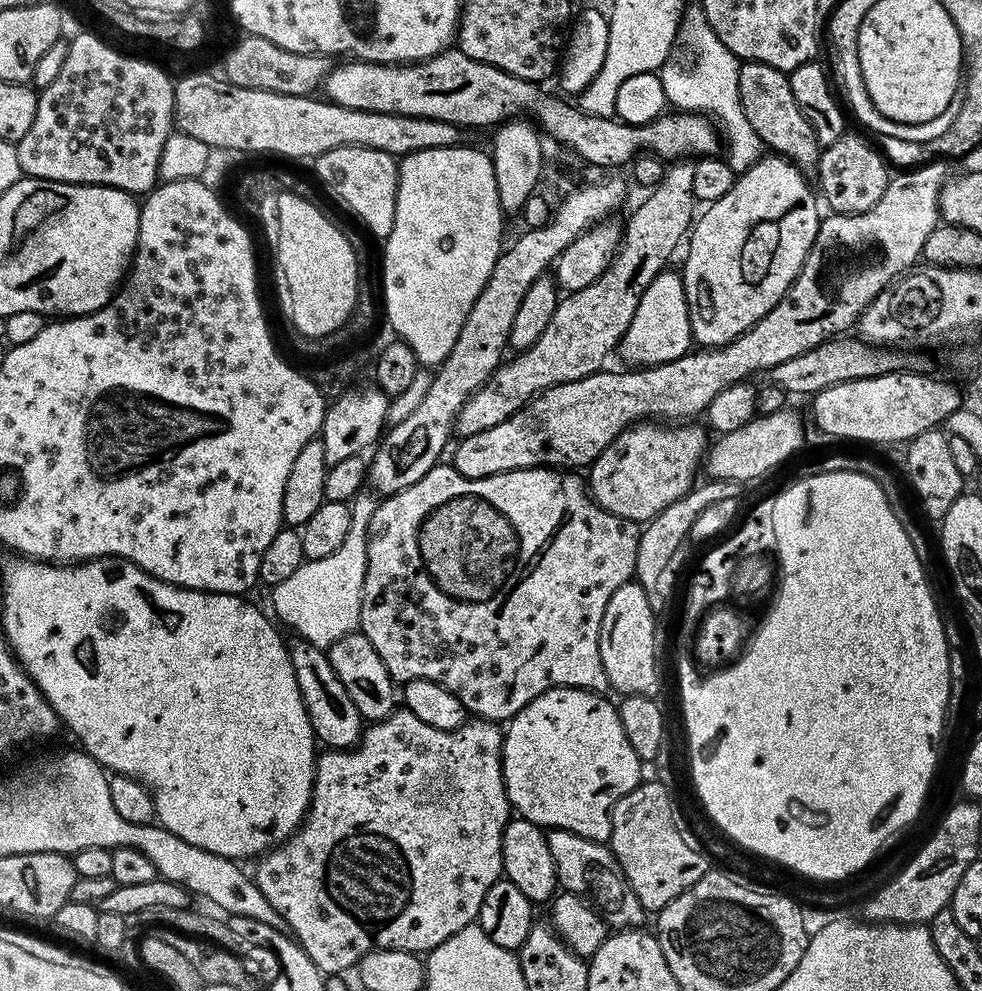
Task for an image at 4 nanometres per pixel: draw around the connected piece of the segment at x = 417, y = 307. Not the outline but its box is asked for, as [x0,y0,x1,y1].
[382,148,506,366]

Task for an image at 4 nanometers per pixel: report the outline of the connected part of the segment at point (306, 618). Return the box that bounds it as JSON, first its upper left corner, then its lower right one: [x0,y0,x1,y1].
[270,494,377,650]

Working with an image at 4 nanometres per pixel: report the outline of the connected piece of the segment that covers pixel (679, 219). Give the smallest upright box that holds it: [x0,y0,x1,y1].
[456,162,694,438]

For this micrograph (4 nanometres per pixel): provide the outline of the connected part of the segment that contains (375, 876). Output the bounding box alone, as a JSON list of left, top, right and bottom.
[254,710,510,974]

